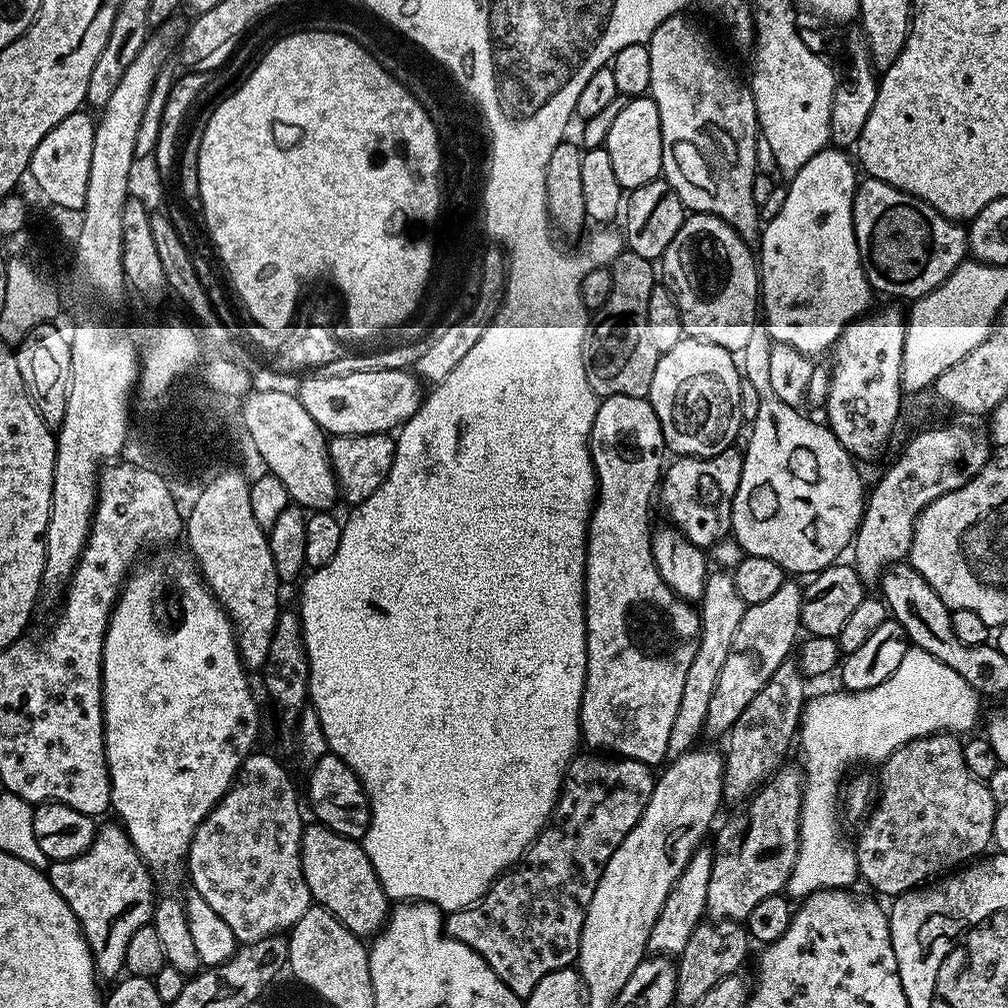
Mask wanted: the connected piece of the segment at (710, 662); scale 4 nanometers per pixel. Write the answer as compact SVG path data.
M724 570L711 573L704 587L702 598L698 602L700 613L700 645L694 654L694 662L690 662L690 671L686 673L686 686L682 686L682 702L678 702L678 718L674 718L674 726L670 726L670 742L668 756L675 758L683 752L691 752L697 747L699 736L704 731L706 712L709 709L710 698L713 697L715 683L725 665L726 654L734 639L734 632L742 621L745 610L742 598L738 598L738 590L734 590L731 575Z

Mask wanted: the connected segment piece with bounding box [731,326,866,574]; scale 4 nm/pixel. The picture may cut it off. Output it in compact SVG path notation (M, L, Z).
M757 326L738 360L743 379L756 387L763 400L758 406L758 414L750 422L752 433L748 436L748 449L742 452L744 465L732 503L731 535L747 555L770 558L778 562L785 573L815 574L837 563L841 559L840 551L853 543L864 514L866 487L860 481L857 461L840 445L831 428L823 423L812 424L811 418L803 416L797 405L781 404L780 399L772 395L768 375L773 347L768 329Z

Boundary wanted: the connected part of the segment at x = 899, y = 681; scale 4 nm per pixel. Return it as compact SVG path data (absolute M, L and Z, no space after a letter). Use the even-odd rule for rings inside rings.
M915 646L909 647L906 658L902 658L898 670L882 682L882 686L874 686L870 690L861 692L828 692L825 696L816 696L807 701L804 713L800 716L798 729L798 752L802 765L804 793L801 795L800 814L800 849L798 858L794 862L792 877L788 880L787 895L794 898L803 898L835 888L851 889L852 883L857 883L860 871L856 861L856 849L840 837L840 820L842 821L842 781L851 764L859 760L877 760L883 762L902 746L914 742L923 736L937 734L971 733L976 719L980 716L982 697L975 692L956 671L950 670L946 662L938 662L934 654L926 654L926 650Z

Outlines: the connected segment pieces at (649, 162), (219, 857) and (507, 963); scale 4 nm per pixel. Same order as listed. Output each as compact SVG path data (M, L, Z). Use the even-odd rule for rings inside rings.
M651 95L638 96L624 103L618 118L610 125L610 134L606 134L602 147L610 154L621 189L641 188L661 175L662 122Z
M253 751L244 759L232 787L198 826L186 857L186 876L196 887L193 888L195 895L206 898L206 903L217 912L218 918L234 930L241 945L256 943L273 934L287 933L314 904L310 886L306 886L306 878L302 874L300 843L306 820L300 817L296 788L287 770L274 757L260 751Z
M577 754L572 757L564 772L552 817L524 855L507 872L500 874L478 903L446 916L448 935L482 954L490 970L494 970L494 974L498 974L498 978L502 978L502 982L522 998L527 998L546 974L571 968L577 963L586 910L590 906L590 898L594 898L594 890L598 890L602 870L606 862L610 862L614 850L622 846L626 834L634 830L638 818L642 818L656 785L657 777L649 765L611 754L588 755L592 756Z

